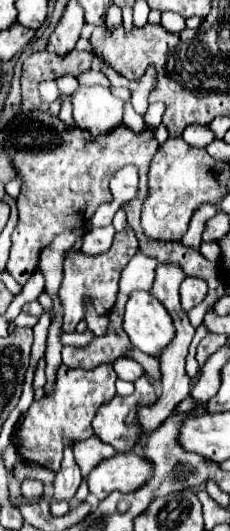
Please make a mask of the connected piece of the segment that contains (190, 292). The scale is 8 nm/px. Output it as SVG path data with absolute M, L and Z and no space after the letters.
M186 278L180 286L180 298L182 298L182 308L188 312L196 304L200 304L208 294L208 286L200 278Z

